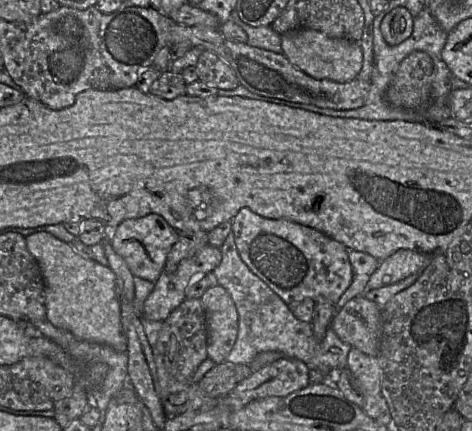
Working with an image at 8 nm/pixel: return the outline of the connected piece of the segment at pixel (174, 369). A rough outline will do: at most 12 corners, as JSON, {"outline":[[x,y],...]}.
{"outline":[[200,298],[163,321],[152,351],[163,404],[208,358]]}

